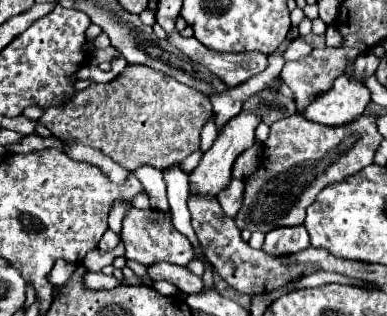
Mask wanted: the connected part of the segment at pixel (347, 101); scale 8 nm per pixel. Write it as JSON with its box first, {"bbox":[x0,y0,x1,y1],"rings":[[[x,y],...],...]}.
{"bbox":[303,75,371,125],"rings":[[[339,75],[329,91],[311,99],[303,117],[321,125],[343,125],[359,117],[371,101],[369,89],[349,75]]]}

